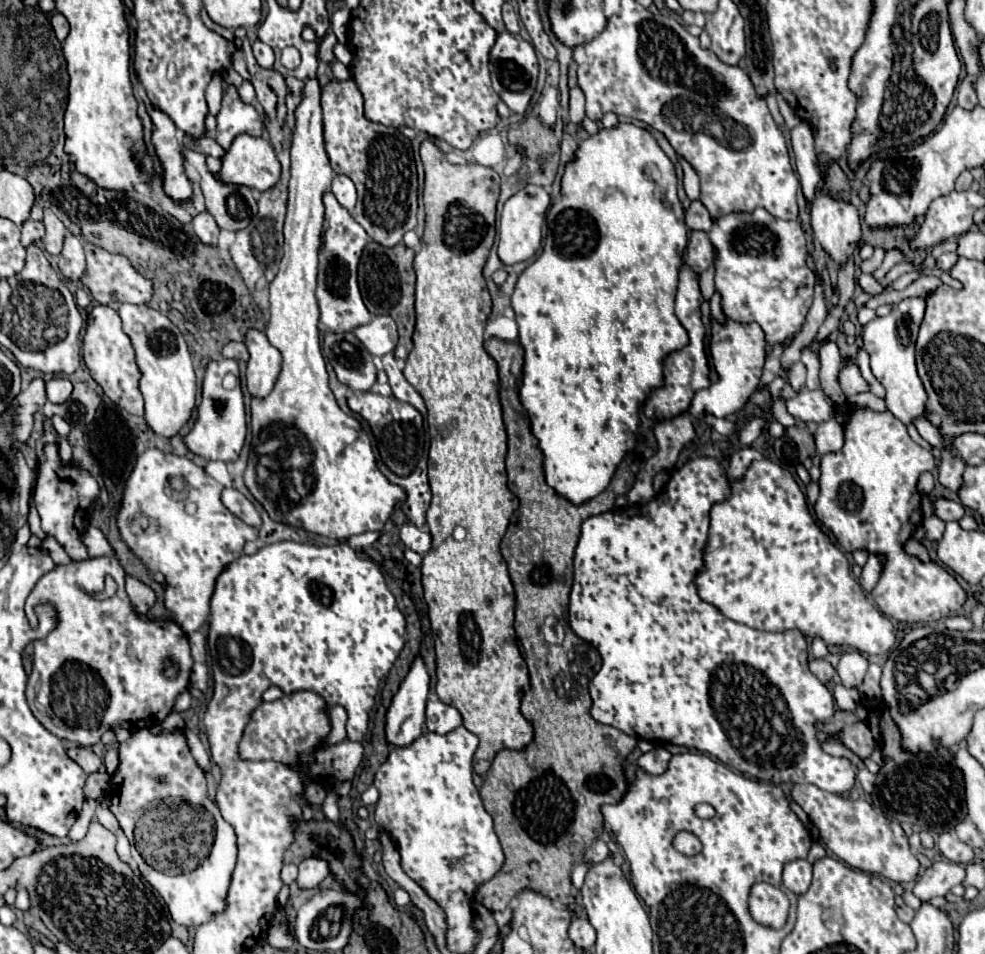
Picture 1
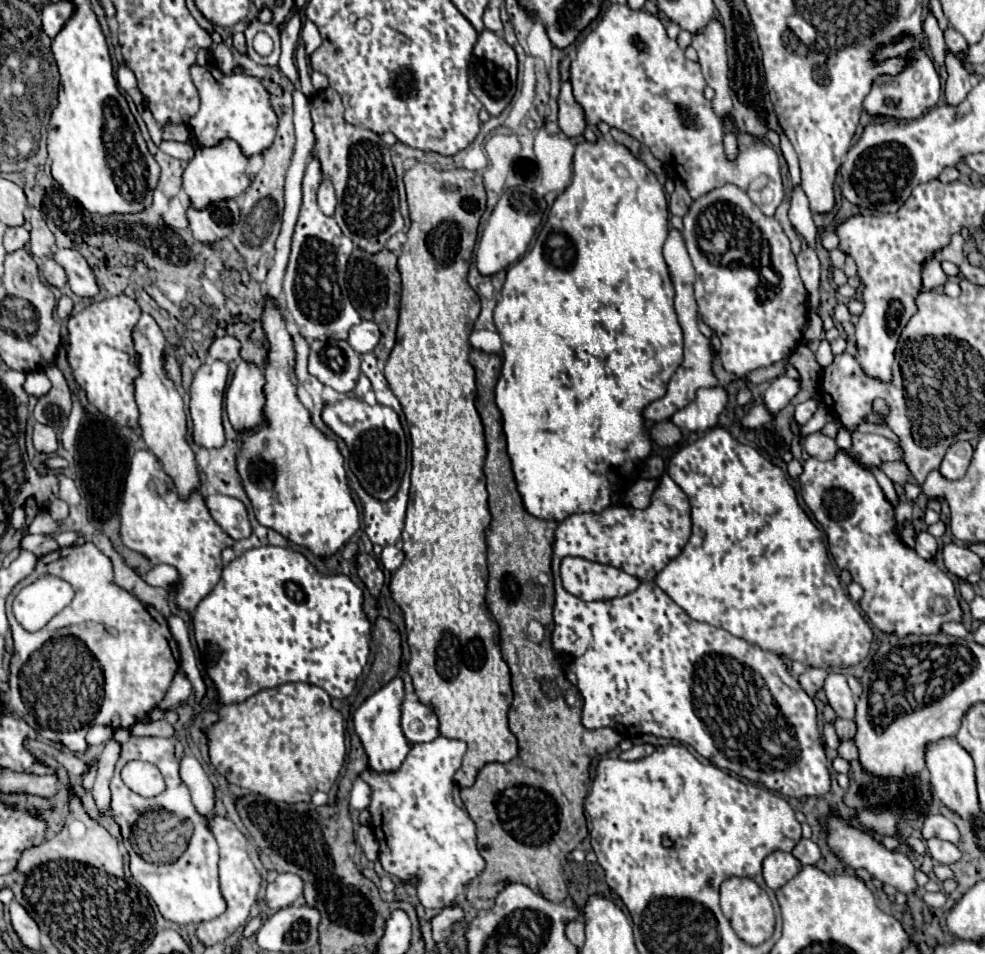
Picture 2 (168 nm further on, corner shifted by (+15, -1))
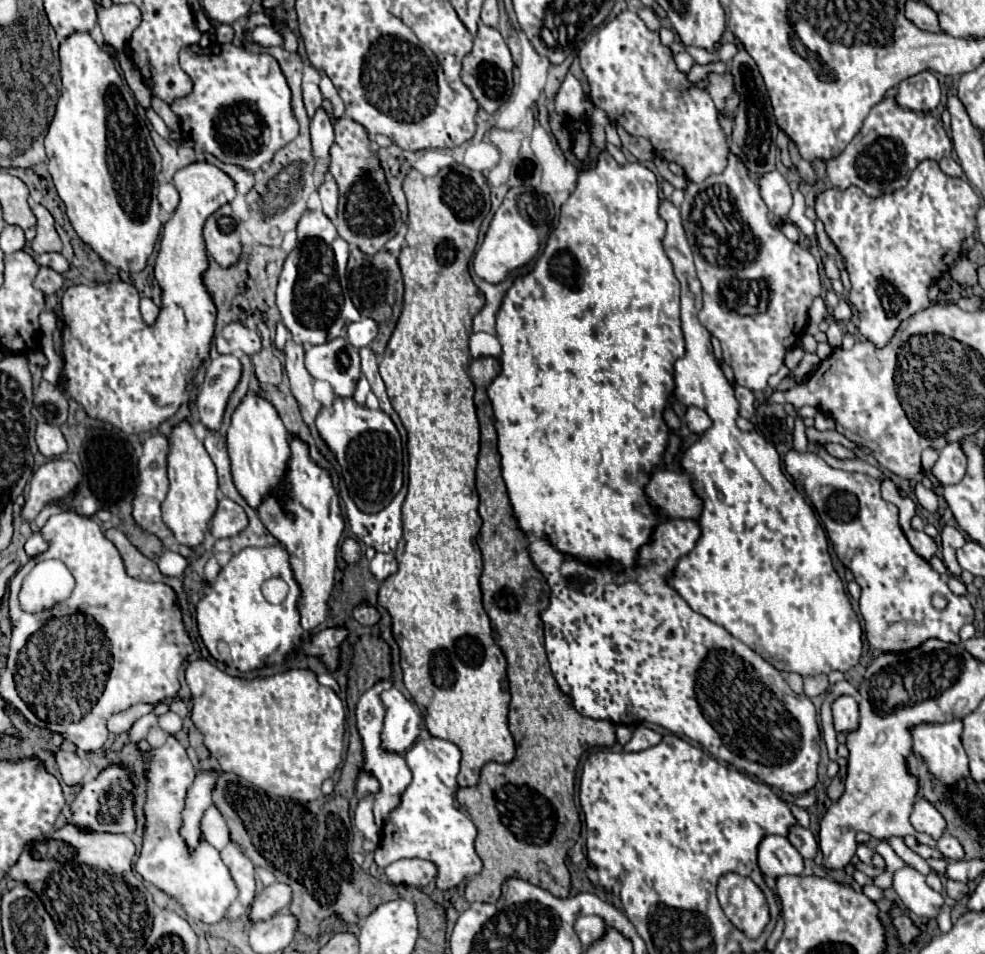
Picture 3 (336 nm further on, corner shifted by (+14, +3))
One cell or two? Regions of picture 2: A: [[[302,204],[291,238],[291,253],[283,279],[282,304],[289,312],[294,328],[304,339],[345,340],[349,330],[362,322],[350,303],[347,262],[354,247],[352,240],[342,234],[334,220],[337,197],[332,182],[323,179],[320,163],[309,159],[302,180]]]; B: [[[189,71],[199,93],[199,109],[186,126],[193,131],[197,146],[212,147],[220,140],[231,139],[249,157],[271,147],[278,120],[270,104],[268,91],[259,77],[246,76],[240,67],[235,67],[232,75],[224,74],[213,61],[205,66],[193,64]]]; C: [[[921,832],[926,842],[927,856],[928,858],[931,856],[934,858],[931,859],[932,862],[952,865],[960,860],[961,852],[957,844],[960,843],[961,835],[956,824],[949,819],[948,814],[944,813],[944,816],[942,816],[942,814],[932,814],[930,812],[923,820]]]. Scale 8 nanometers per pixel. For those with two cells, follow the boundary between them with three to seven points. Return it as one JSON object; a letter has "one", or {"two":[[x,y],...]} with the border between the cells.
{"A":{"two":[[323,179],[316,190],[316,202],[317,206],[326,215],[332,216]]},"B":"one","C":{"two":[[925,839],[935,836],[956,845]]}}

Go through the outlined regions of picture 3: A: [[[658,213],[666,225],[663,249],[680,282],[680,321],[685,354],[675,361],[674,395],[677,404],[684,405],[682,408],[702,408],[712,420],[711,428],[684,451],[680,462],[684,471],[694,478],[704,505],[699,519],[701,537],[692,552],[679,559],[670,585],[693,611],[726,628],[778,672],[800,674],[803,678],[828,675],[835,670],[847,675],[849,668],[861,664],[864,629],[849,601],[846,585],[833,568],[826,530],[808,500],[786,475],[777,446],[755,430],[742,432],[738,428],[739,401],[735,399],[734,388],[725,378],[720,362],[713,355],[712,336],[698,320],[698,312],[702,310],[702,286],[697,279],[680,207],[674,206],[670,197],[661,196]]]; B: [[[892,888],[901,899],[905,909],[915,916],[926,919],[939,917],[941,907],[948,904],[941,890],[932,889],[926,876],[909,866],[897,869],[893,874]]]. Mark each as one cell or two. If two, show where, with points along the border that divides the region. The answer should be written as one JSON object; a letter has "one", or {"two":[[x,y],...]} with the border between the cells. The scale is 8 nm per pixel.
{"A":"one","B":"one"}

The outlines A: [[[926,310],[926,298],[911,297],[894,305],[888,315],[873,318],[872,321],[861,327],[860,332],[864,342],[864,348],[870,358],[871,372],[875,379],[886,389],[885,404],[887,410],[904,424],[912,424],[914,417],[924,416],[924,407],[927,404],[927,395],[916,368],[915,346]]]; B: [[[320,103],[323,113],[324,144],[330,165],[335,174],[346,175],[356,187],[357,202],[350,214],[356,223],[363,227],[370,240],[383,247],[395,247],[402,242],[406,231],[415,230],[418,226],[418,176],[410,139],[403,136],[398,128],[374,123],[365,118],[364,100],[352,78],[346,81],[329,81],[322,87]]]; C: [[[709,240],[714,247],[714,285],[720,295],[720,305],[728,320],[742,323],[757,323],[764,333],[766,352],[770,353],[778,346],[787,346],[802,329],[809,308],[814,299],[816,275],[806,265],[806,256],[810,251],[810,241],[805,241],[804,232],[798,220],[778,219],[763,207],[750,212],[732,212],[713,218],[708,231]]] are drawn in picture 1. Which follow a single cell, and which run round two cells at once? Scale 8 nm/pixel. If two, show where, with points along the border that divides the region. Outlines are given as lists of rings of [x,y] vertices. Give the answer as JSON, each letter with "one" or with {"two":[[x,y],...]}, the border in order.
{"A":"one","B":"one","C":"one"}

